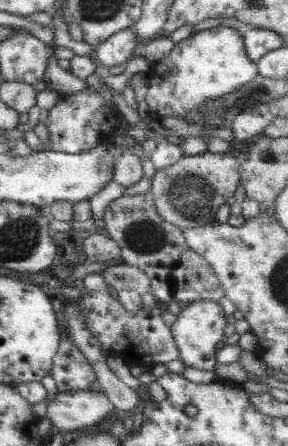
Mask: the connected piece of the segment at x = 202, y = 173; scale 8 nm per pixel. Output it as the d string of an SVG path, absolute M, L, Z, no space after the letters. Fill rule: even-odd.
M206 150L198 155L183 157L169 168L157 170L153 177L153 194L158 211L167 221L184 231L197 226L217 223L217 214L223 204L237 194L242 184L242 164L235 154Z

